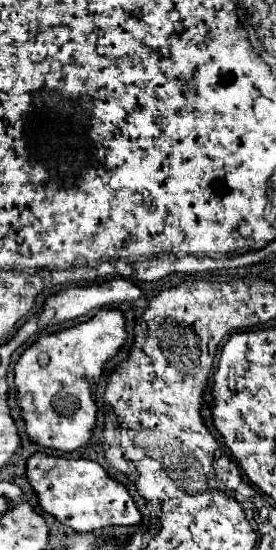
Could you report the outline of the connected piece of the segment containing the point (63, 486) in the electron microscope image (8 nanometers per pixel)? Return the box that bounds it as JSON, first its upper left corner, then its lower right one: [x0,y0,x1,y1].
[26,452,142,532]

